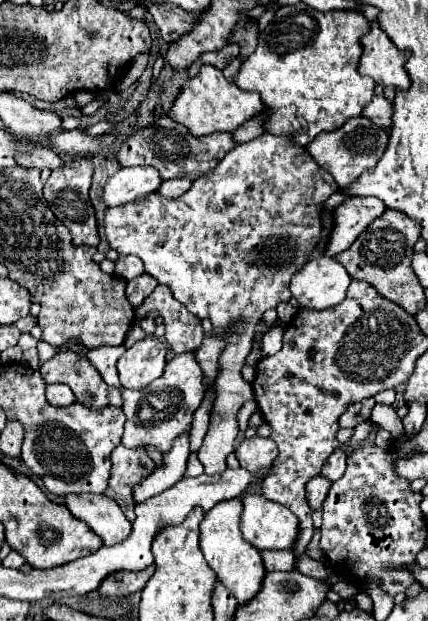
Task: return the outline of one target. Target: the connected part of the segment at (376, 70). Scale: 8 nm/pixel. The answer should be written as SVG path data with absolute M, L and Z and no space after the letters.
M377 21L371 23L369 33L361 37L363 53L359 57L357 71L361 75L369 75L379 85L391 85L391 87L409 87L409 75L405 73L405 57L407 53L401 53L395 49L395 45L387 39L387 33L379 27Z

